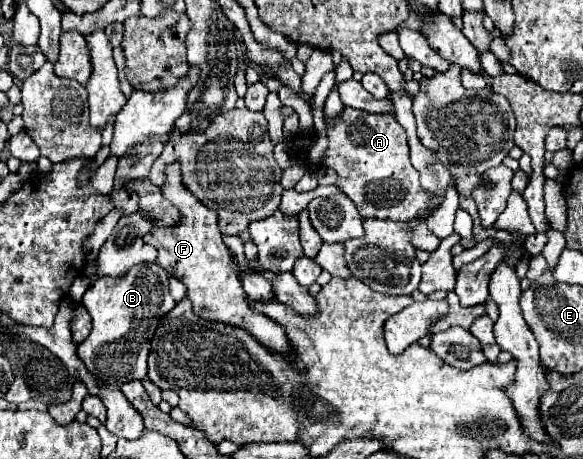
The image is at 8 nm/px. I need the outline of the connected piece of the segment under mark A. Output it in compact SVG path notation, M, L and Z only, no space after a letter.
M345 107L343 113L337 119L329 119L325 127L329 145L317 165L337 173L337 187L353 199L363 219L411 221L443 203L443 197L429 195L419 185L419 171L409 159L407 133L393 115L371 115Z

